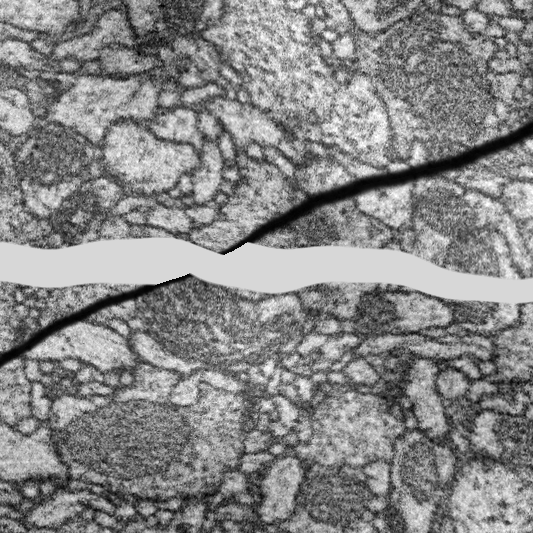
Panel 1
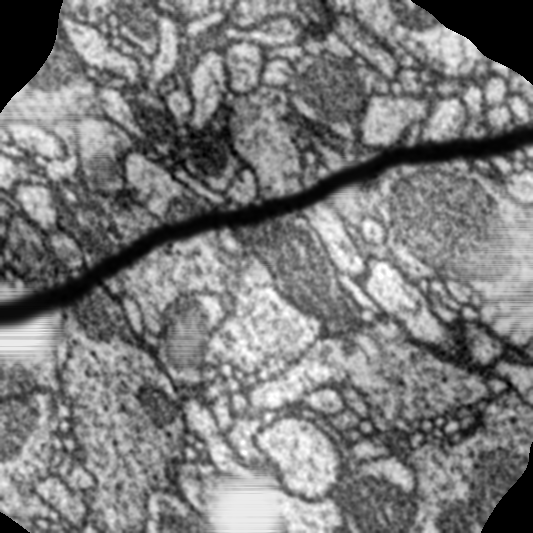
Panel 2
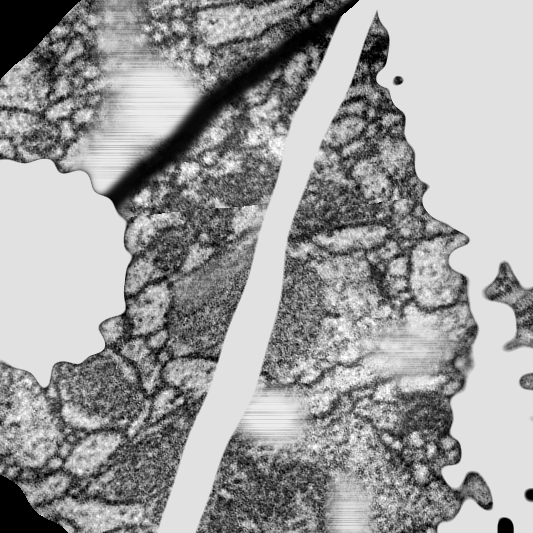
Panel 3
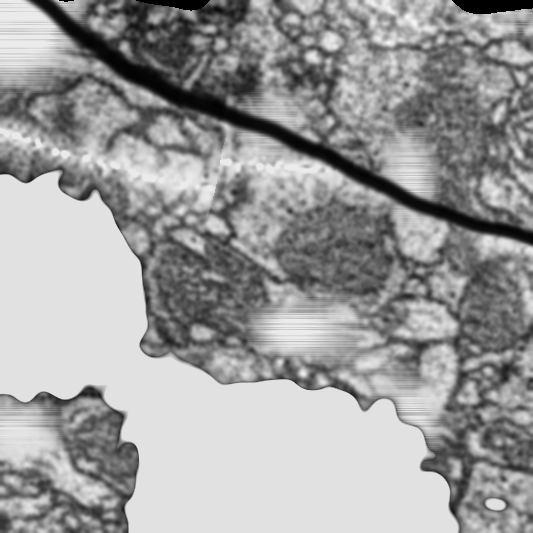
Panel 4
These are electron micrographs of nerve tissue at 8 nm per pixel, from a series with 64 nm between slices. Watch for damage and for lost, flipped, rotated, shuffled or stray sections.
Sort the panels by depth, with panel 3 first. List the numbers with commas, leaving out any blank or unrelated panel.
3, 4, 1, 2

